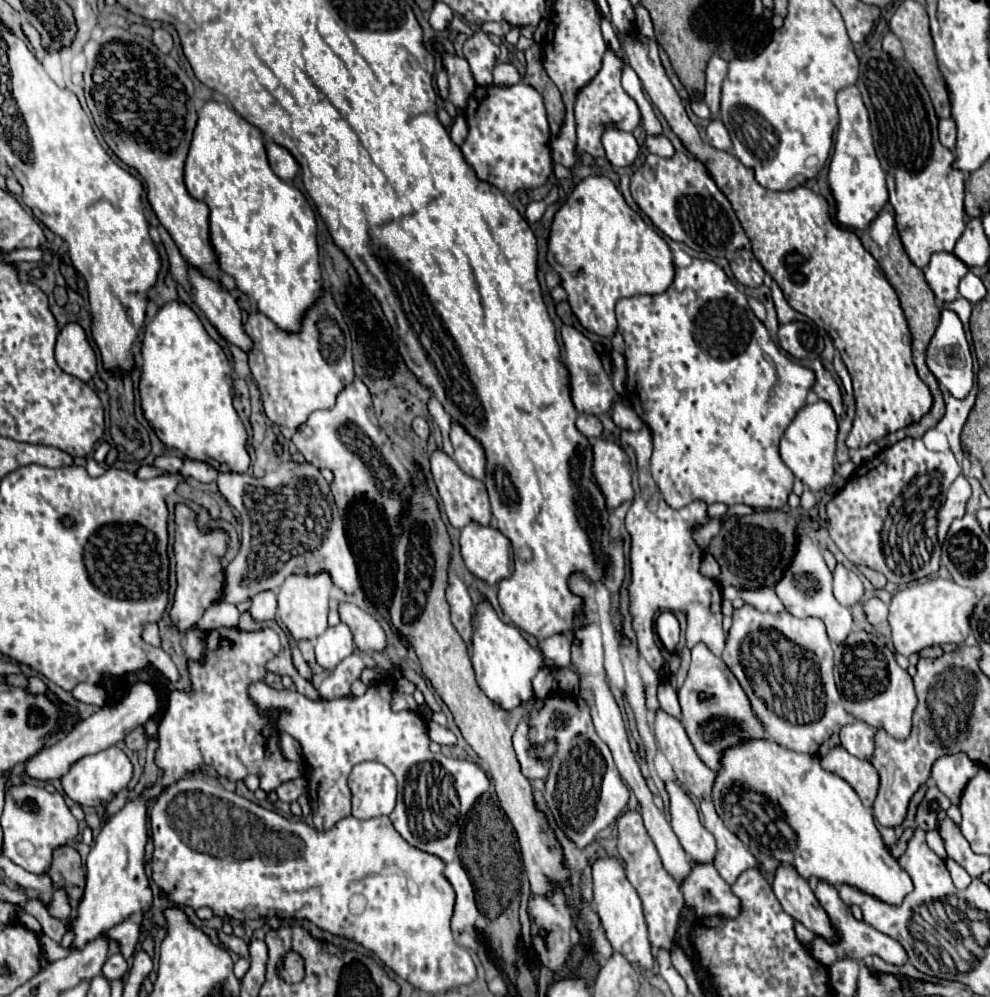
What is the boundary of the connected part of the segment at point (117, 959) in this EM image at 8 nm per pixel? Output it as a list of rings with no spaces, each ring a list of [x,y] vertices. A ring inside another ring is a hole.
[[[113,954],[103,964],[103,976],[107,980],[121,980],[121,978],[125,978],[125,974],[127,974],[127,962],[121,954]]]

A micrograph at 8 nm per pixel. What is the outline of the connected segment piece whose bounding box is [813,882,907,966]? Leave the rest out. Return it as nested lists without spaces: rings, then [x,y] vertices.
[[[819,882],[815,896],[817,896],[819,904],[825,908],[825,912],[829,914],[833,928],[839,932],[839,942],[837,942],[837,944],[827,944],[825,940],[815,938],[813,958],[815,958],[817,962],[821,962],[823,966],[829,966],[829,964],[833,964],[837,958],[865,958],[865,956],[873,956],[873,954],[877,954],[877,956],[881,956],[885,962],[897,964],[897,966],[901,966],[901,964],[907,962],[907,952],[903,950],[903,946],[901,946],[897,940],[893,940],[891,936],[887,936],[887,934],[875,930],[873,926],[869,926],[869,924],[865,924],[865,922],[857,922],[857,920],[853,918],[851,910],[849,910],[849,906],[841,902],[841,898],[837,896],[837,890],[835,890],[831,884]]]

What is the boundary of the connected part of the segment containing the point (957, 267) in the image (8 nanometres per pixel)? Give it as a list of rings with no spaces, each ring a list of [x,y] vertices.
[[[935,252],[923,272],[935,296],[943,302],[949,302],[959,296],[957,286],[967,270],[969,268],[953,252]]]

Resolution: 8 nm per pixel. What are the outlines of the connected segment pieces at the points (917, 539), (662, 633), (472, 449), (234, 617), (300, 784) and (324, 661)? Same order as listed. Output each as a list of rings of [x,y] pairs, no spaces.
[[[905,438],[881,450],[871,462],[861,464],[841,492],[827,504],[829,534],[837,548],[853,566],[873,568],[893,584],[909,584],[913,580],[937,574],[941,544],[955,518],[965,514],[965,504],[971,496],[971,486],[965,480],[953,452],[931,452],[921,438]]]
[[[661,612],[657,618],[657,636],[669,652],[675,650],[675,644],[679,642],[679,620],[673,612]]]
[[[451,424],[451,444],[455,448],[455,462],[459,464],[459,468],[477,480],[483,480],[485,456],[477,440],[473,440],[459,424]]]
[[[217,602],[213,604],[213,608],[209,608],[205,612],[205,616],[199,620],[199,628],[203,632],[219,628],[219,626],[227,626],[227,628],[237,628],[239,624],[239,610],[235,604],[229,602]]]
[[[303,776],[295,778],[295,780],[289,780],[289,782],[283,782],[279,788],[277,788],[277,796],[279,800],[283,802],[293,802],[297,800],[301,794],[307,792],[307,780]]]
[[[337,624],[337,626],[329,626],[317,640],[315,640],[315,654],[317,654],[317,662],[321,668],[325,670],[335,670],[335,666],[347,658],[349,654],[353,654],[355,644],[353,644],[353,636],[351,630],[345,624]]]

